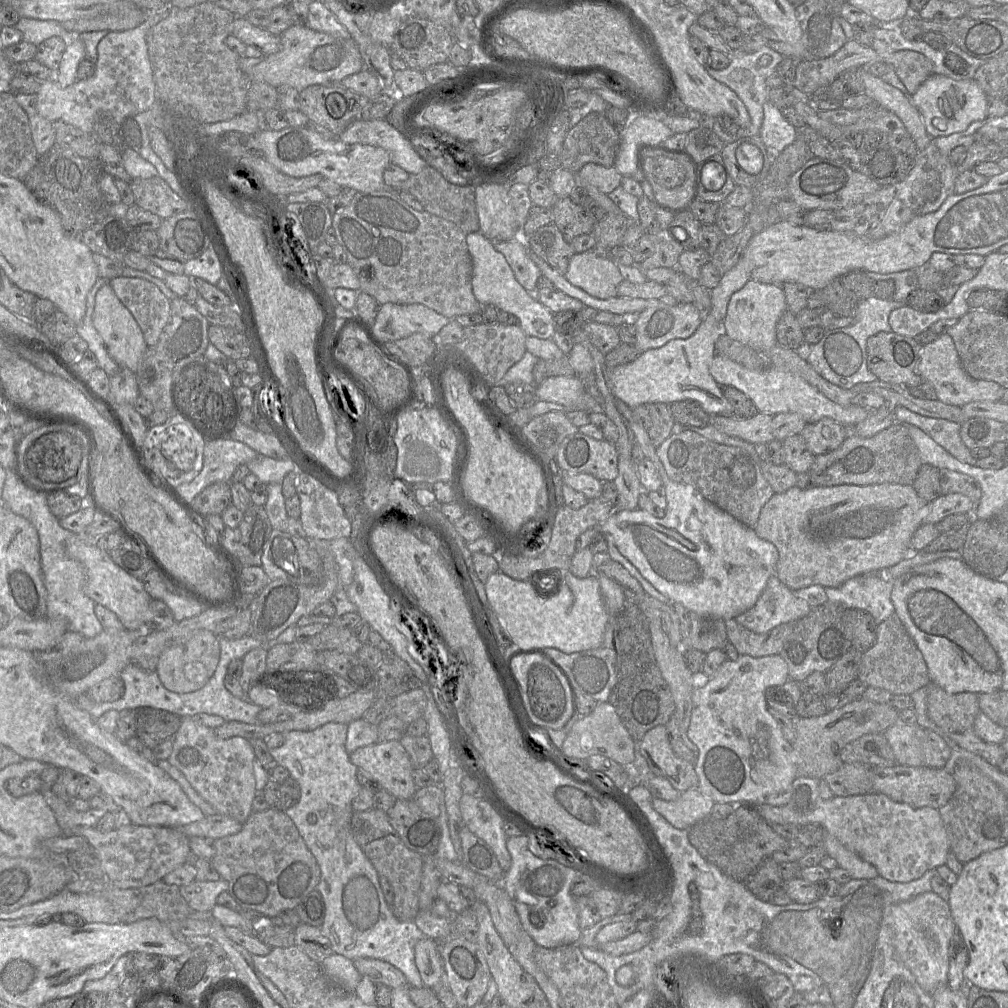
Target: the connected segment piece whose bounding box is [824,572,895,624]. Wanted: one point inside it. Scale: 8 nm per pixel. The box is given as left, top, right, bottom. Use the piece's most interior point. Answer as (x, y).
(871, 592)

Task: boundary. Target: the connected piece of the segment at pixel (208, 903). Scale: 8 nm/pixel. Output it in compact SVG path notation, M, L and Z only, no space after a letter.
M224 879L218 881L194 881L188 885L180 886L180 894L189 907L199 915L211 915L217 904L217 898L228 890L228 882Z

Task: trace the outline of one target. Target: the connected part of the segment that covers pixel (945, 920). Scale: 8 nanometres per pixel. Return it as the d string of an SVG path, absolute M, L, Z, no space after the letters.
M933 891L924 892L910 901L894 905L891 917L897 960L911 971L927 993L948 986L949 944L957 931L948 901Z

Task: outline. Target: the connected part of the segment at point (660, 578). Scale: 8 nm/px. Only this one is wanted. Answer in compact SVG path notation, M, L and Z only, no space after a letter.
M635 420L631 430L646 458L653 462L662 479L667 499L665 516L657 518L639 508L618 511L598 527L600 533L610 534L619 552L646 580L671 601L682 604L690 613L727 620L751 609L765 590L769 578L776 575L779 558L777 548L771 542L759 538L753 527L746 526L707 500L695 487L669 479L647 430Z

